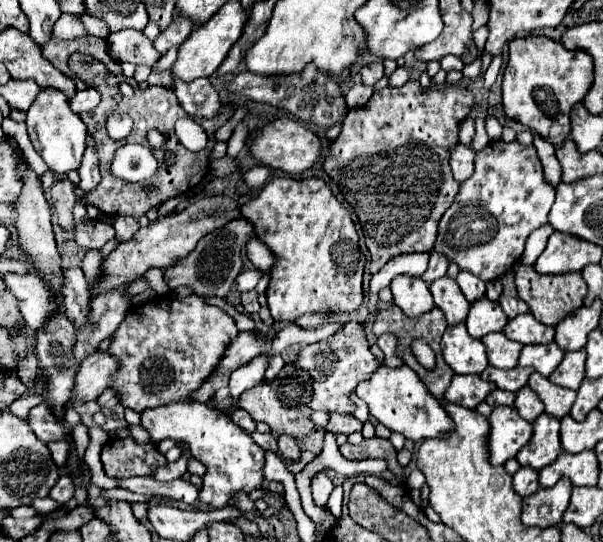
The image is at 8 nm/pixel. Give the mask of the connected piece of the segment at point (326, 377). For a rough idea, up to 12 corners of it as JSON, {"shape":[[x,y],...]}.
{"shape":[[362,324],[306,346],[310,408],[354,412],[350,392],[380,366]]}

